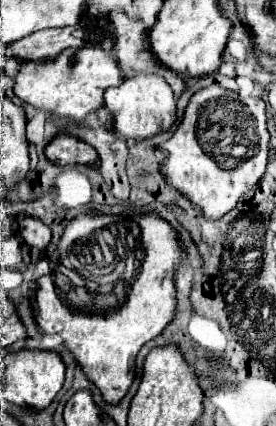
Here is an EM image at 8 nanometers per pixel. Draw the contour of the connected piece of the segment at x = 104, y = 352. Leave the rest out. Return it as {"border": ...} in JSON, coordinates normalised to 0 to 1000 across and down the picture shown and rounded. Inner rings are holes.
{"border":[[[565,498],[486,512],[500,531],[514,531],[514,587],[486,606],[486,624],[514,624],[514,643],[500,643],[500,662],[486,662],[486,681],[467,681],[453,714],[420,732],[341,737],[312,728],[268,728],[261,718],[217,704],[196,638],[188,653],[159,648],[138,657],[130,695],[116,704],[123,742],[152,779],[196,784],[210,779],[232,798],[232,812],[268,831],[268,840],[297,854],[312,883],[362,911],[377,939],[391,948],[428,948],[471,901],[486,897],[486,845],[507,817],[565,793],[630,746],[638,737],[638,671],[630,648],[659,615],[674,615],[674,592],[652,577],[652,559],[638,535],[580,512]]]}

